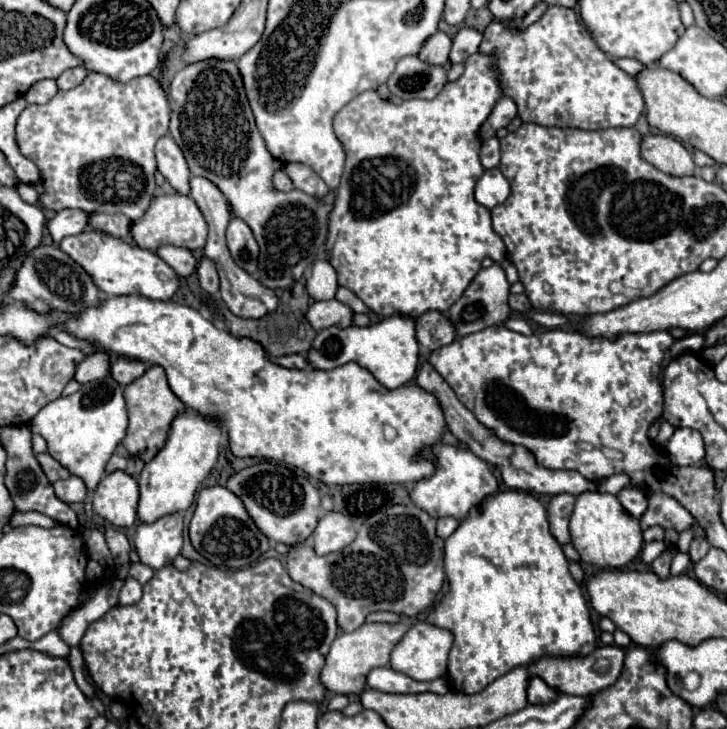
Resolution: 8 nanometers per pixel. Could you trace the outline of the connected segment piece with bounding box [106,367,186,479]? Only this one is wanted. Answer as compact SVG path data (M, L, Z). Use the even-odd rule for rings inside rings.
M162 367L146 369L146 373L140 379L136 379L136 383L130 383L128 387L124 387L124 399L126 399L130 425L128 425L126 437L120 443L120 449L116 449L114 455L110 457L110 461L106 465L106 473L120 469L120 471L132 475L134 479L138 479L142 467L160 451L160 447L164 447L172 419L186 407L168 387L166 373Z

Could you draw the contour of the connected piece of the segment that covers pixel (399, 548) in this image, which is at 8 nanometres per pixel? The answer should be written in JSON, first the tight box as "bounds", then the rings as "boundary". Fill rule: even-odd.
{"bounds":[288,505,444,631],"boundary":[[[394,505],[368,517],[354,543],[344,551],[318,557],[306,543],[294,545],[288,551],[288,573],[296,583],[312,589],[336,607],[338,625],[342,631],[354,631],[372,611],[392,611],[404,617],[414,617],[428,609],[444,583],[444,541],[436,535],[436,521],[426,511],[416,505]]]}

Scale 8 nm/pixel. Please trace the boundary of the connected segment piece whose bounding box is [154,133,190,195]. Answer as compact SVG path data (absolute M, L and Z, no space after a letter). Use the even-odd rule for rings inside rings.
M166 133L164 137L158 139L156 143L156 163L158 163L158 171L166 177L166 181L182 195L188 195L188 165L184 159L184 153L180 151L180 147L174 143L172 135Z

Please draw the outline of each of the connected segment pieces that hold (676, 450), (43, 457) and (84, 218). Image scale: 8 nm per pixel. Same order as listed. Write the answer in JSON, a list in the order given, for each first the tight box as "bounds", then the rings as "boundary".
[{"bounds":[666,427,704,467],"boundary":[[[678,427],[666,445],[668,457],[680,467],[698,465],[704,459],[704,441],[696,429]]]},{"bounds":[36,453,70,483],"boundary":[[[40,453],[40,455],[36,455],[36,459],[38,459],[38,463],[40,463],[40,467],[42,467],[42,471],[44,471],[44,475],[48,477],[50,483],[54,483],[54,481],[58,481],[58,479],[68,479],[68,477],[70,477],[70,471],[64,469],[64,467],[62,467],[54,457],[50,457],[48,453]]]},{"bounds":[48,209,90,243],"boundary":[[[62,209],[48,221],[48,231],[54,239],[54,243],[60,243],[60,239],[68,235],[78,235],[88,229],[90,215],[82,209]]]}]

